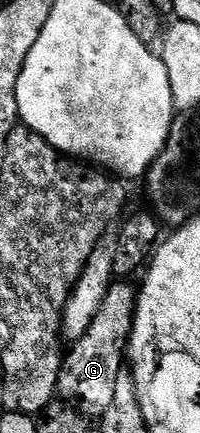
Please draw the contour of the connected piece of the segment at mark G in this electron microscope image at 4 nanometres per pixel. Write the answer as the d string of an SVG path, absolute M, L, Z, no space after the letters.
M131 283L112 284L111 290L105 295L89 331L77 342L70 346L69 352L65 357L65 368L61 374L61 385L71 397L79 397L83 405L88 405L91 409L102 411L113 403L113 395L117 395L117 375L125 369L125 350L129 345L131 331L135 327L135 303L137 300L136 286Z

